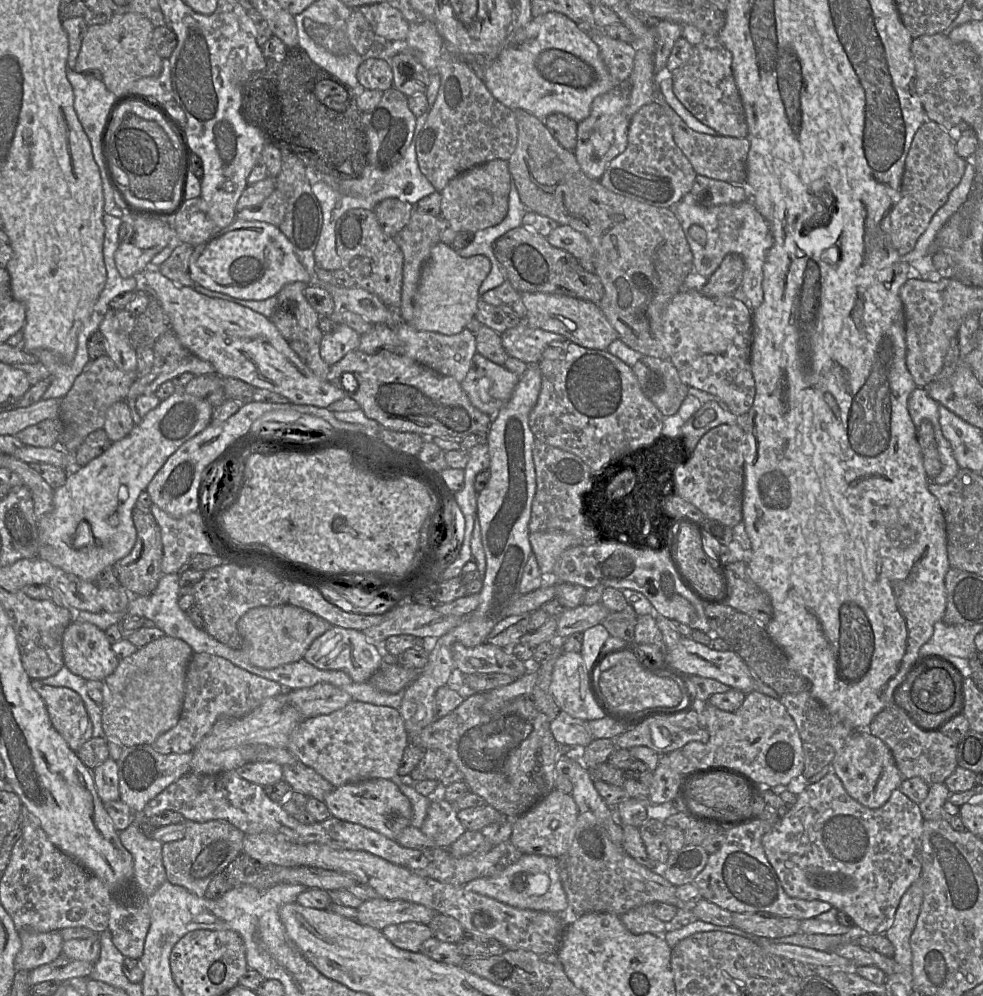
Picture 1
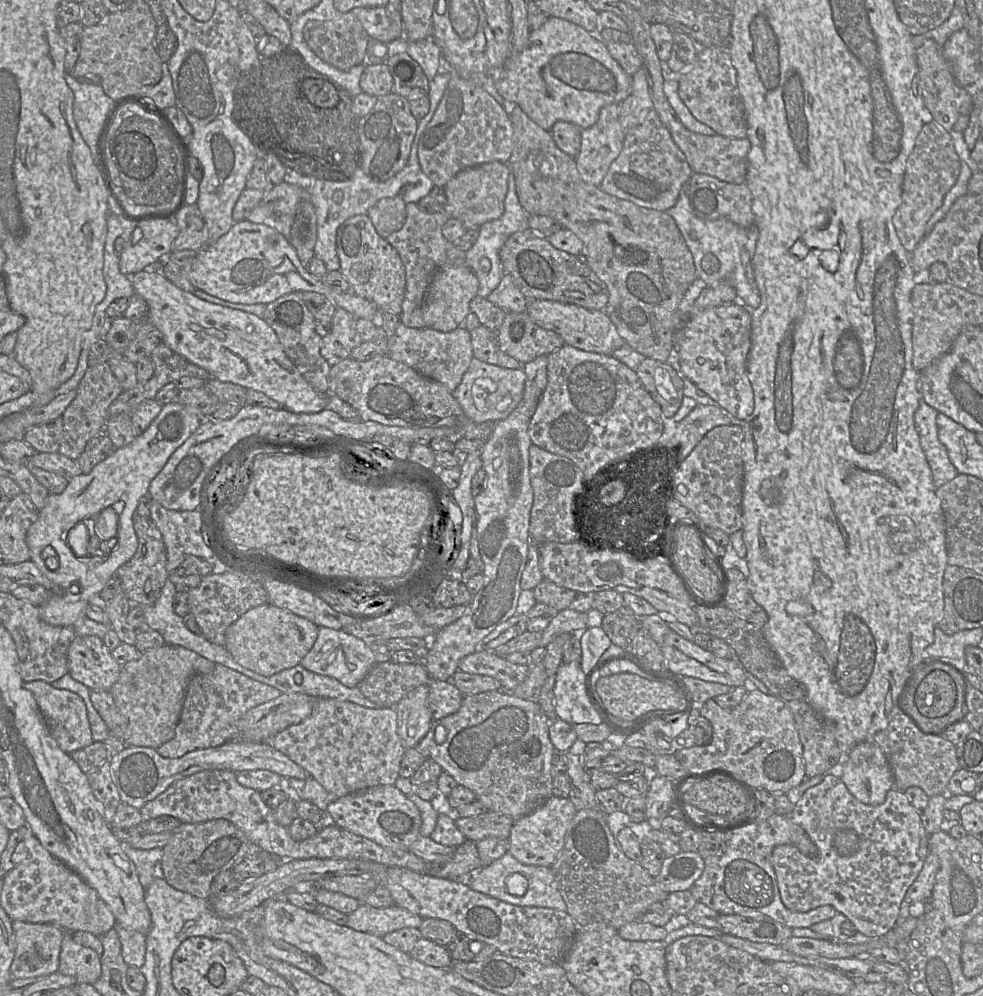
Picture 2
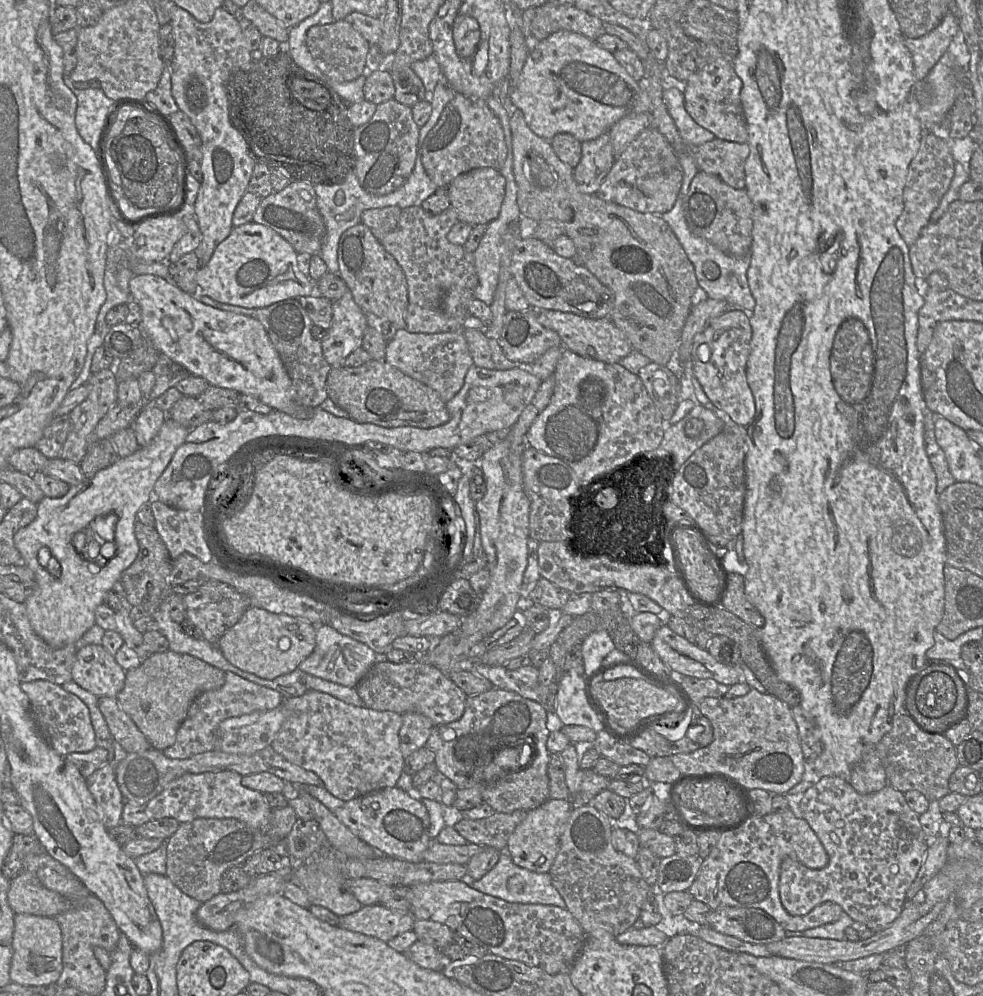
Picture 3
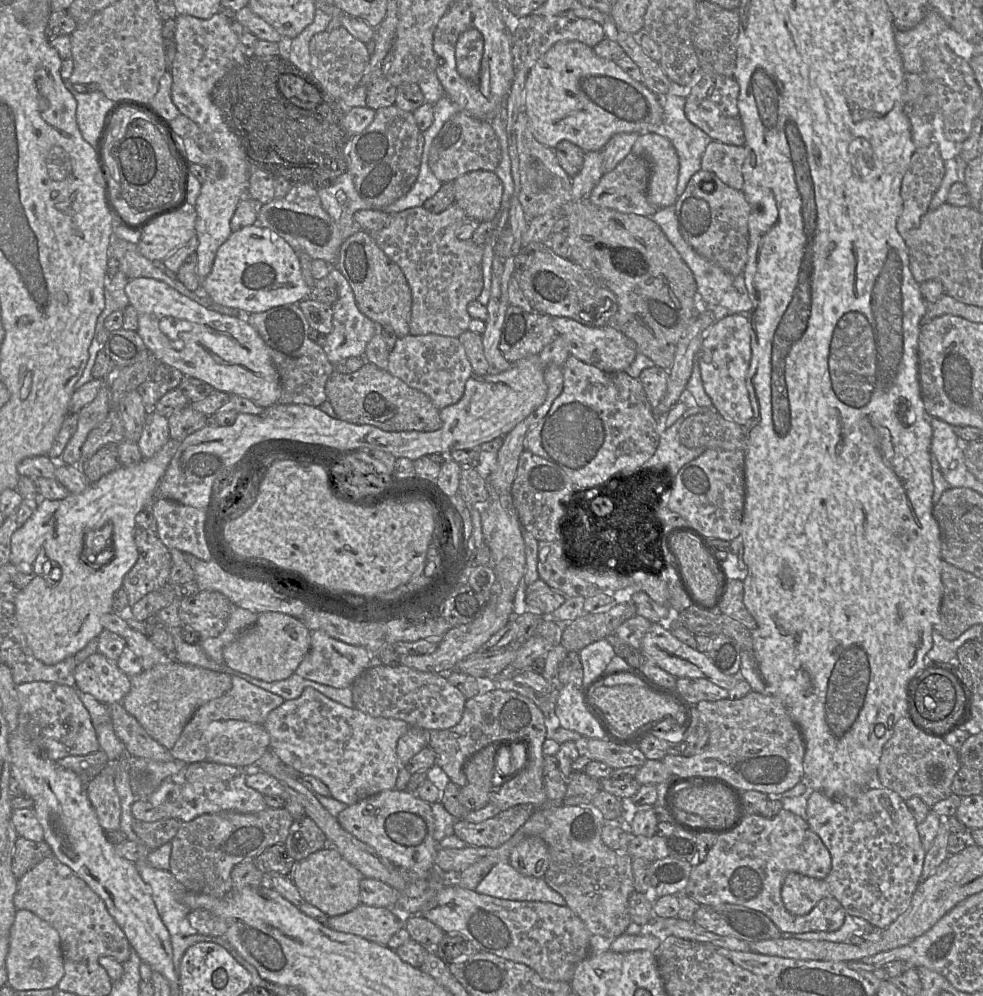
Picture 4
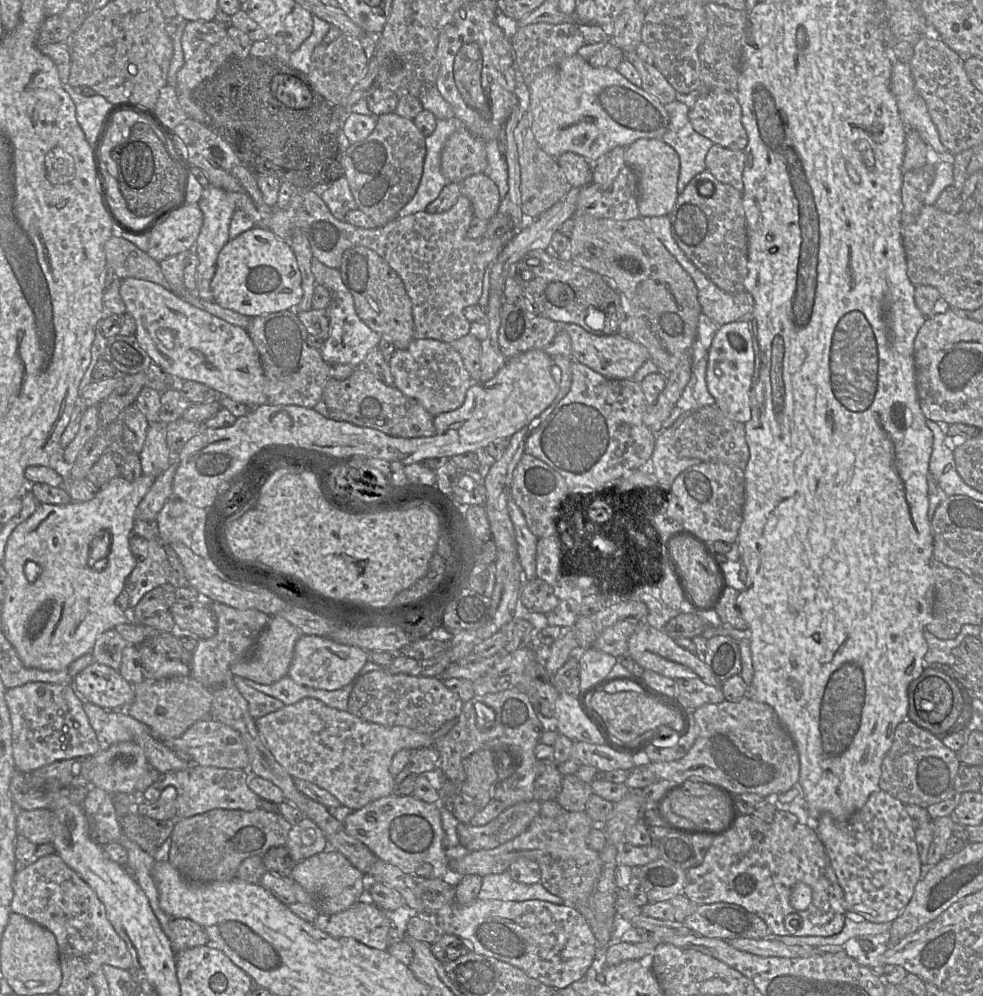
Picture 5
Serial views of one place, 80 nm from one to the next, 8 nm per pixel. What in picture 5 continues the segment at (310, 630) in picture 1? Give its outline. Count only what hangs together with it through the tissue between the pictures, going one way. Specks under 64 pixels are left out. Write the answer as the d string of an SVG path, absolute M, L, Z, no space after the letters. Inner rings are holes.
M270 616L267 627L259 635L250 655L231 666L233 675L259 684L269 685L288 675L294 656L294 647L300 638L299 630L281 616Z

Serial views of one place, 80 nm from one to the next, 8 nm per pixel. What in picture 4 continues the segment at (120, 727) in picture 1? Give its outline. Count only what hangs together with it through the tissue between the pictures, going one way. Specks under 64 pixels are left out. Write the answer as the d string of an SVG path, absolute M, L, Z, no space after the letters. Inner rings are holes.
M171 661L130 677L130 690L122 705L153 739L170 750L195 711L230 688L231 676L227 673Z

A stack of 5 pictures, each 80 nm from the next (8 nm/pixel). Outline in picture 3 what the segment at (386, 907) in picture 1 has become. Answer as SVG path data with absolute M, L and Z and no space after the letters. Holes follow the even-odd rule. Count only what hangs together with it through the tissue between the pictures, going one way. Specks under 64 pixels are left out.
M382 905L362 906L360 910L341 916L339 927L378 938L384 942L413 930L415 918L409 912L388 909Z

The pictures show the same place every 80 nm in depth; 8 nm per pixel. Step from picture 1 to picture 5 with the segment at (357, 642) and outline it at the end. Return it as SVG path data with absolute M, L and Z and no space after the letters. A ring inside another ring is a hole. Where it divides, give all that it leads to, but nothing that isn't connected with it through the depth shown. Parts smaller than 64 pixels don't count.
M301 635L295 644L287 676L302 686L335 691L355 681L367 661L369 652L360 647L344 645L328 637Z

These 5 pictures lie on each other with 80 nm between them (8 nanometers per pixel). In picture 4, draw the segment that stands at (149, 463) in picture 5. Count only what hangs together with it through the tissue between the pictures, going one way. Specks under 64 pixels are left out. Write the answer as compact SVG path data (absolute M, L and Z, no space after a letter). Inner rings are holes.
M148 411L138 447L143 459L155 455L169 441L168 417Z

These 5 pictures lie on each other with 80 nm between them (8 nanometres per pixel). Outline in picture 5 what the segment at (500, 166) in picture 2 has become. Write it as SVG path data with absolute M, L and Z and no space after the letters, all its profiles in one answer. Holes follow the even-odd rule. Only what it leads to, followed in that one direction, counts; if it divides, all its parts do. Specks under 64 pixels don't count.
M480 173L467 177L460 186L461 194L472 204L474 217L490 220L498 213L502 199L497 185L487 175Z

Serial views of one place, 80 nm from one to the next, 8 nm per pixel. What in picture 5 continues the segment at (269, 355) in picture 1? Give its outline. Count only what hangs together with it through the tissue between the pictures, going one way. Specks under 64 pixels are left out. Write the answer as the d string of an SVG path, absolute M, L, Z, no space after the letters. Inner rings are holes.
M121 280L120 296L136 322L136 338L152 361L165 373L181 380L203 383L250 407L268 403L260 356L246 329L232 325L183 300L159 284Z

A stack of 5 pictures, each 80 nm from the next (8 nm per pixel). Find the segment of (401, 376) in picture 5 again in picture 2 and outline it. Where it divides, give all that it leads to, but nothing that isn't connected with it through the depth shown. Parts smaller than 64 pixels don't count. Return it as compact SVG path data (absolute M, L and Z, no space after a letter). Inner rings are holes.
M402 322L398 324L394 334L388 338L388 355L410 366L421 375L441 382L451 392L454 392L461 383L474 358L470 331L464 327L442 332L429 327L407 327Z

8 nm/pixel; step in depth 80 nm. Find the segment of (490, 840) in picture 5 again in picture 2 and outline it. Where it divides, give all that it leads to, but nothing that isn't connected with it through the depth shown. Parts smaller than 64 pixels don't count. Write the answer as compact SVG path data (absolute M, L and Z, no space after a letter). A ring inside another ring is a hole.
M488 810L474 817L459 817L455 823L466 840L478 842L488 837L508 839L516 819Z

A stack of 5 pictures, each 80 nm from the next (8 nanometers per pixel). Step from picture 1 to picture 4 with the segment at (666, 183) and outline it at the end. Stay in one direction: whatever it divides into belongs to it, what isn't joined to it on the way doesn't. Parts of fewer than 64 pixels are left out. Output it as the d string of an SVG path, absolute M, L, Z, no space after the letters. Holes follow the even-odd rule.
M629 153L612 171L603 175L592 190L589 199L595 205L621 213L652 216L659 208L652 205L647 199L649 177L649 162L642 156Z

